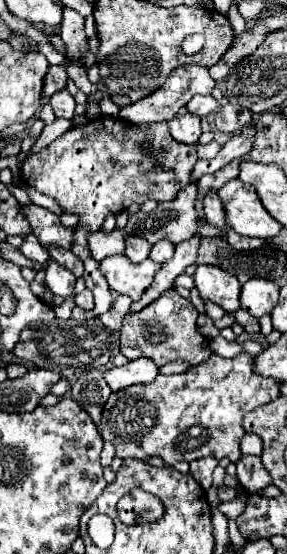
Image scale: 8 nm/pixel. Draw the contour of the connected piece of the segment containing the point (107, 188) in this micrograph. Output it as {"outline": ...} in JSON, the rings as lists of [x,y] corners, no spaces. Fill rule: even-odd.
{"outline":[[[97,116],[89,120],[85,126],[75,126],[55,138],[49,146],[39,150],[37,154],[27,156],[21,166],[21,178],[27,186],[33,186],[37,192],[47,194],[59,202],[63,212],[79,214],[79,226],[75,230],[75,248],[73,254],[79,256],[85,264],[83,280],[87,290],[95,296],[93,314],[101,316],[111,308],[111,292],[103,274],[99,270],[99,262],[95,262],[87,248],[87,232],[97,232],[111,212],[123,212],[131,204],[143,204],[147,200],[167,202],[177,196],[181,188],[189,184],[191,166],[197,162],[197,146],[175,144],[171,140],[167,124],[131,124],[113,116]],[[149,142],[153,146],[155,156],[161,160],[161,168],[141,154],[139,146]]]}

